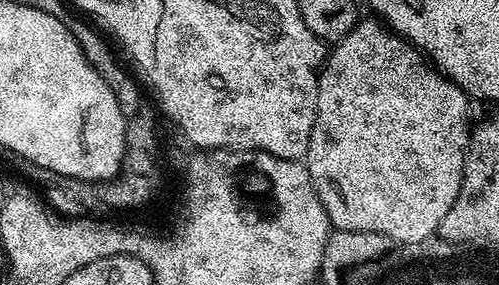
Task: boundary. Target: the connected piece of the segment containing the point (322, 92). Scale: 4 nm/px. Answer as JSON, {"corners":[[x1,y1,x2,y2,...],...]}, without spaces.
{"corners":[[360,18,353,30,345,38,330,48,329,54,319,73,317,89,317,113,313,121,313,129,309,137,309,149,305,156,305,166,313,189,329,217,332,228,336,231,364,231,379,233,394,239,419,239,433,229,437,229,441,221,445,221,445,213,453,209,453,201,457,201,457,193,463,180,463,162,469,146,469,123,467,127,467,103,469,96,454,81,440,73,412,43,408,43,401,35,388,29,378,18]]}

